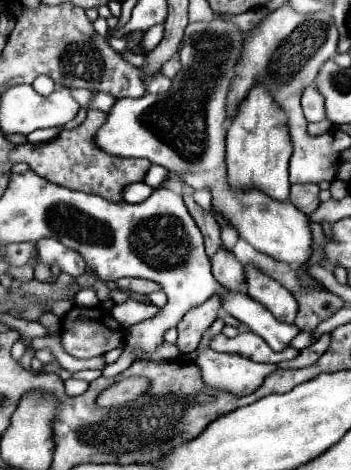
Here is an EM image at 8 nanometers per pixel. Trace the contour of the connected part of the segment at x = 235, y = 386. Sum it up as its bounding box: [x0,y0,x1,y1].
[195,349,279,397]

